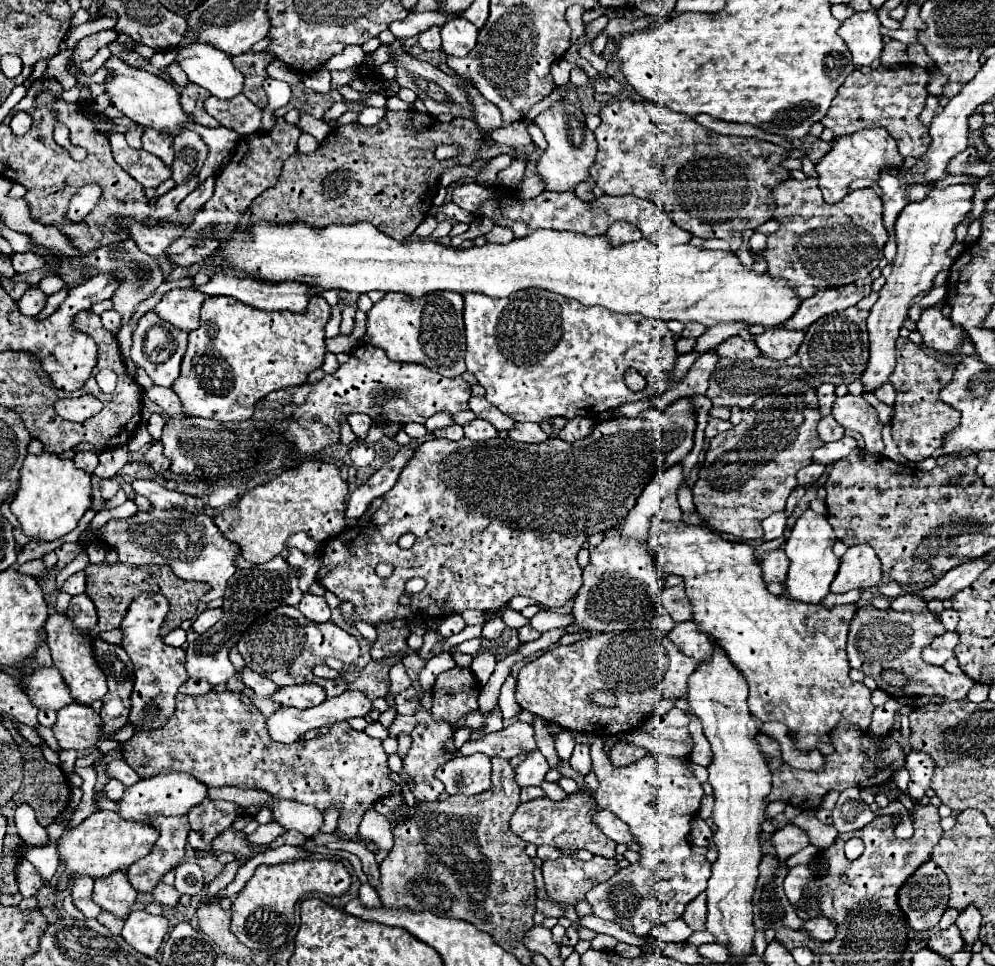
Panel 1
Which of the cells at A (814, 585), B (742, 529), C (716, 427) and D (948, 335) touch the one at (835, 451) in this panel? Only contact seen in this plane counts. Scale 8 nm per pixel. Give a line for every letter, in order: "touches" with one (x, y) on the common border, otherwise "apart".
A: apart
B: touches (815, 450)
C: apart
D: apart

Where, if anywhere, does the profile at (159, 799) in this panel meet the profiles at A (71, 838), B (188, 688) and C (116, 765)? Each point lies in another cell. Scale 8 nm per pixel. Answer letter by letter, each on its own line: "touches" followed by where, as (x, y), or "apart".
A: touches (130, 819)
B: apart
C: touches (133, 784)

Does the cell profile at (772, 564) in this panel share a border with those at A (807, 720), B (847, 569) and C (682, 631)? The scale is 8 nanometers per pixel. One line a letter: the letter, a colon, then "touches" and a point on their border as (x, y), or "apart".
A: touches (762, 572)
B: apart
C: apart

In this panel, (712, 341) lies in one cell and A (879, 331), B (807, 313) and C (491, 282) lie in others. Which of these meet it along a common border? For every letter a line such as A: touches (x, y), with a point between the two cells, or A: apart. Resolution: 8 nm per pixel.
A: apart
B: apart
C: touches (729, 322)

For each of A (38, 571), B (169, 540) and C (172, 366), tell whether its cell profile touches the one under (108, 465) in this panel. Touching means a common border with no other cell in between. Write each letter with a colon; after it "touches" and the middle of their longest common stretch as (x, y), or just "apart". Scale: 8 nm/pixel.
A: apart
B: apart
C: apart

